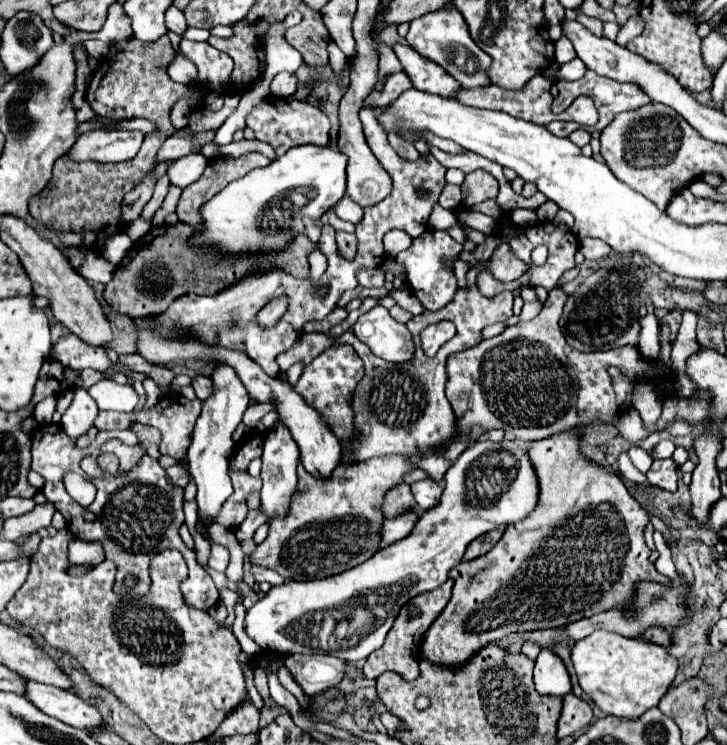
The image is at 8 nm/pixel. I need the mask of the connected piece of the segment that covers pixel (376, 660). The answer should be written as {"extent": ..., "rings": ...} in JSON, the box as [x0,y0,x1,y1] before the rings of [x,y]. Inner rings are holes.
{"extent":[363,580,453,682],"rings":[[[447,580],[439,588],[429,590],[425,594],[419,594],[417,598],[411,598],[399,610],[399,614],[393,622],[393,628],[389,630],[389,634],[385,638],[385,644],[379,650],[375,650],[373,654],[369,654],[369,658],[365,660],[365,666],[363,666],[365,678],[375,680],[383,672],[397,672],[397,674],[401,674],[401,678],[407,678],[407,682],[417,678],[417,674],[419,674],[419,648],[421,648],[423,634],[433,624],[433,620],[441,614],[441,610],[447,606],[447,602],[451,598],[451,588],[453,588],[453,580]]]}

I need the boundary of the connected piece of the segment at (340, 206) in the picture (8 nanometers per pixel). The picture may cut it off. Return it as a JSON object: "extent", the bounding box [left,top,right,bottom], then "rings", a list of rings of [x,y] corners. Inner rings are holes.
{"extent":[334,195,363,224],"rings":[[[345,195],[334,205],[336,215],[344,220],[357,224],[363,217],[363,209]]]}

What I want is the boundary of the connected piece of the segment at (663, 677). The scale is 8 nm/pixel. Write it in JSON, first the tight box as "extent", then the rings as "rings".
{"extent":[571,630,677,718],"rings":[[[597,630],[597,632],[589,634],[587,638],[579,640],[571,648],[571,662],[575,666],[579,686],[583,688],[583,692],[605,714],[613,714],[613,716],[619,716],[619,718],[639,718],[645,710],[657,706],[661,696],[667,692],[669,684],[673,682],[673,678],[677,674],[677,660],[663,646],[653,644],[653,642],[645,642],[641,638],[627,638],[627,636],[621,636],[621,634],[607,632],[607,630]]]}

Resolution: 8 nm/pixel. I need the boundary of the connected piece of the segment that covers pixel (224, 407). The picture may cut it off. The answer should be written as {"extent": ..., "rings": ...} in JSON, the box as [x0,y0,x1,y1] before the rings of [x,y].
{"extent":[189,366,249,538],"rings":[[[217,366],[213,372],[213,394],[209,400],[203,402],[203,410],[195,422],[193,428],[193,438],[191,438],[191,446],[189,446],[189,474],[197,486],[197,512],[199,512],[199,520],[197,520],[197,530],[201,532],[203,538],[209,538],[209,532],[205,526],[211,526],[217,518],[217,514],[221,512],[223,502],[233,494],[233,484],[227,472],[227,464],[229,458],[235,450],[235,442],[233,442],[233,432],[235,428],[241,424],[241,418],[249,406],[249,394],[245,390],[245,386],[241,384],[241,380],[237,378],[237,374],[229,368],[229,366]]]}

